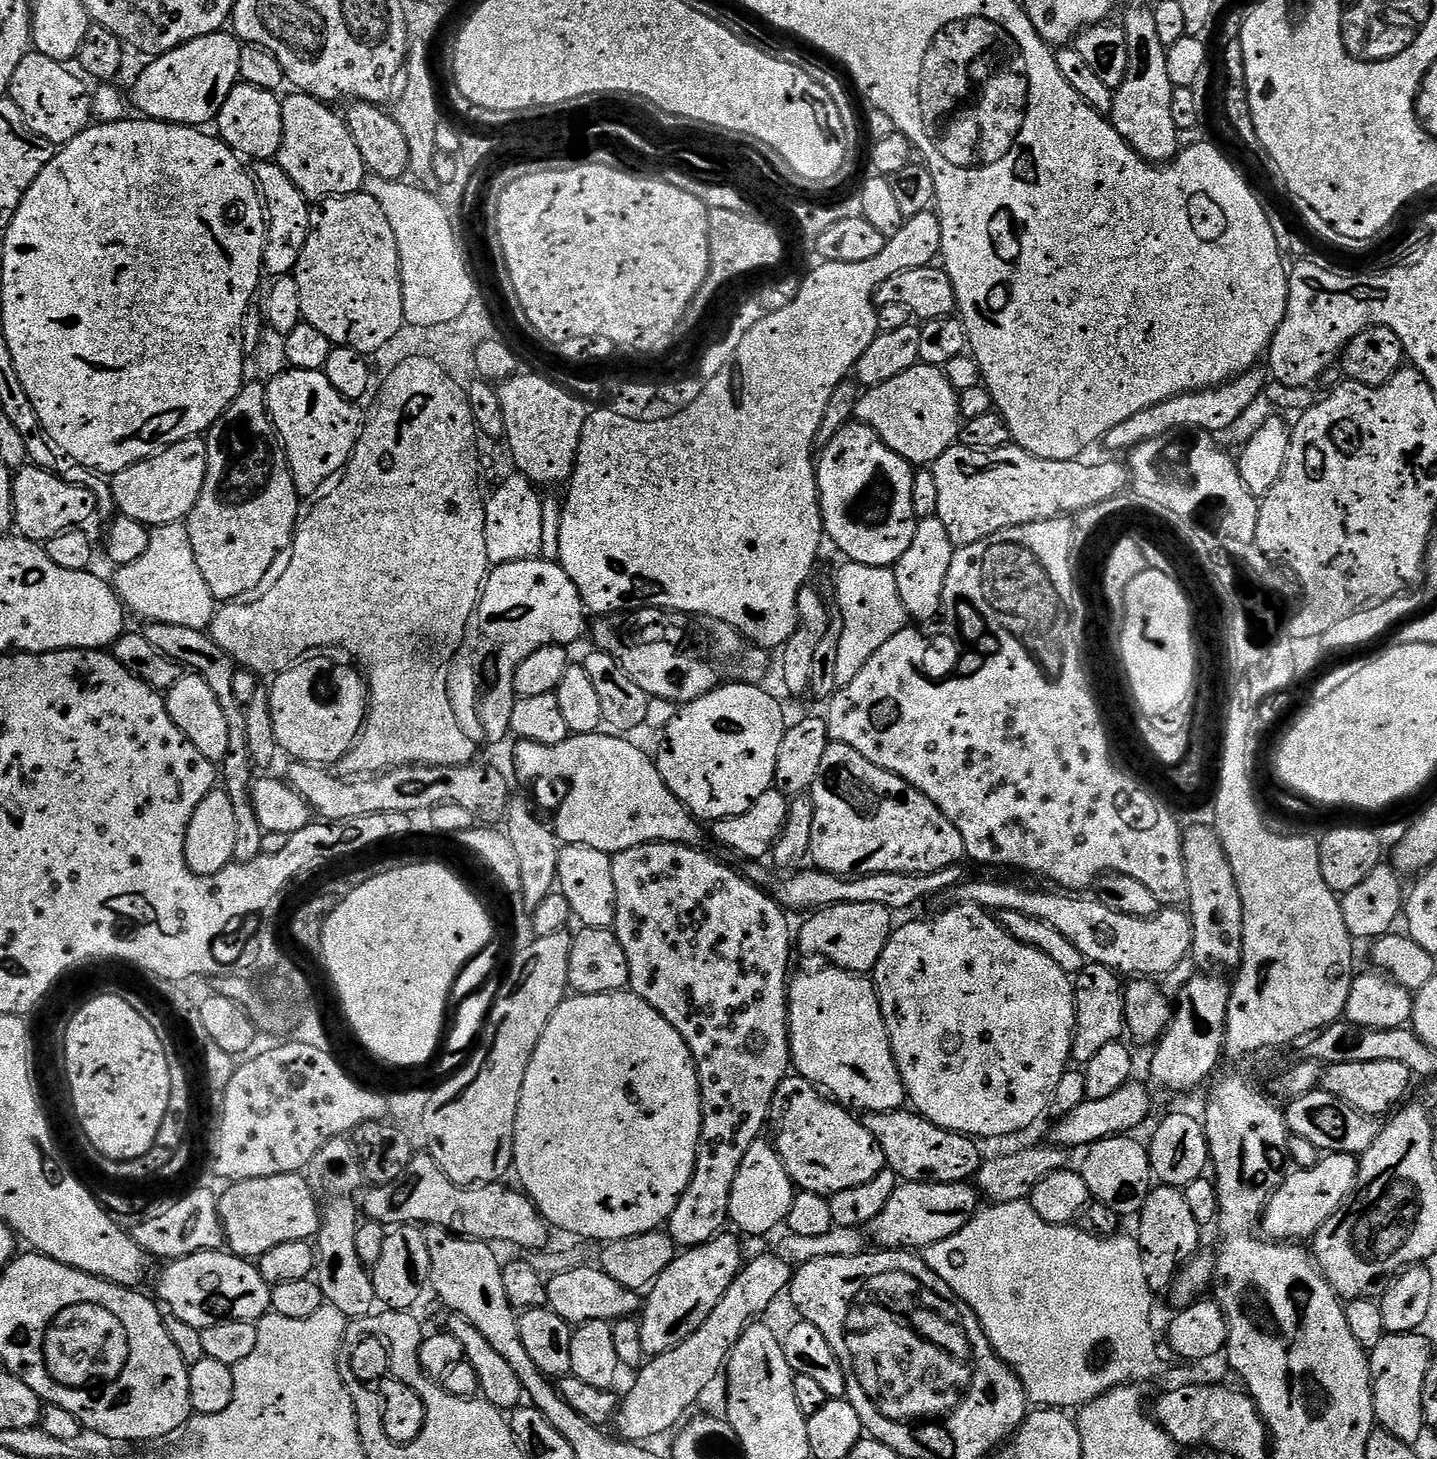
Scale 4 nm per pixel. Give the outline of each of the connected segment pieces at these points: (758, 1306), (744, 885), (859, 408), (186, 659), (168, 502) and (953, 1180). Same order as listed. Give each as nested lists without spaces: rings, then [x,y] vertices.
[[[779,1258],[764,1259],[757,1259],[752,1265],[749,1263],[741,1267],[740,1273],[728,1287],[710,1318],[706,1318],[706,1322],[702,1322],[699,1330],[690,1334],[686,1342],[674,1346],[674,1350],[666,1354],[651,1357],[635,1373],[636,1381],[633,1382],[628,1397],[623,1397],[614,1421],[615,1427],[620,1427],[619,1435],[623,1439],[629,1442],[652,1442],[648,1440],[663,1432],[671,1433],[685,1419],[683,1416],[687,1414],[688,1407],[715,1382],[719,1372],[721,1375],[725,1371],[728,1356],[748,1325],[760,1318],[783,1292],[785,1295],[789,1291],[794,1275],[793,1265]]]
[[[643,844],[630,850],[622,850],[612,856],[612,869],[614,870],[614,888],[616,890],[616,923],[614,931],[618,942],[622,942],[622,950],[626,950],[626,958],[630,966],[630,978],[628,979],[631,991],[642,998],[690,1046],[690,1054],[696,1063],[696,1073],[700,1079],[700,1093],[704,1103],[704,1121],[702,1122],[702,1134],[700,1135],[700,1149],[696,1155],[696,1172],[692,1175],[690,1186],[680,1196],[678,1206],[672,1211],[672,1217],[668,1219],[666,1231],[676,1243],[677,1249],[687,1250],[701,1248],[706,1242],[716,1239],[725,1231],[724,1223],[729,1223],[730,1194],[734,1190],[734,1178],[738,1178],[738,1170],[742,1166],[742,1158],[746,1158],[750,1146],[754,1146],[756,1140],[761,1139],[764,1123],[769,1123],[772,1114],[772,1099],[778,1090],[778,1086],[789,1075],[792,1063],[792,1047],[788,1037],[788,990],[790,987],[790,975],[788,967],[792,964],[792,948],[794,952],[794,928],[788,925],[789,913],[771,895],[764,893],[765,889],[759,884],[752,883],[747,875],[735,872],[727,868],[720,860],[715,860],[708,852],[699,852],[699,847],[690,844]]]
[[[918,363],[898,378],[867,389],[856,404],[855,419],[870,426],[902,458],[914,466],[931,466],[960,439],[960,398],[943,367]]]
[[[149,623],[147,627],[143,629],[143,634],[146,638],[150,638],[150,642],[153,646],[158,646],[158,650],[162,650],[162,654],[166,654],[171,660],[177,660],[185,669],[191,670],[195,675],[204,679],[210,686],[210,690],[214,690],[214,694],[218,698],[218,706],[222,706],[222,714],[226,714],[226,726],[230,726],[230,750],[222,762],[222,784],[227,791],[230,802],[234,802],[234,818],[236,820],[234,861],[237,864],[254,862],[256,858],[262,855],[262,838],[264,837],[265,831],[258,820],[258,814],[252,801],[251,788],[254,784],[254,775],[252,776],[252,772],[254,773],[254,765],[250,758],[250,741],[246,738],[247,711],[245,705],[240,704],[238,698],[234,696],[234,680],[238,671],[238,665],[232,657],[226,655],[222,649],[216,645],[207,631],[199,632],[198,630],[190,630],[186,626]]]
[[[207,439],[183,440],[165,452],[111,477],[112,493],[121,517],[145,526],[181,523],[196,508],[208,469]]]
[[[897,1110],[863,1117],[866,1130],[874,1134],[884,1151],[884,1163],[901,1181],[910,1184],[963,1184],[971,1181],[982,1163],[975,1139],[934,1126],[915,1110]]]

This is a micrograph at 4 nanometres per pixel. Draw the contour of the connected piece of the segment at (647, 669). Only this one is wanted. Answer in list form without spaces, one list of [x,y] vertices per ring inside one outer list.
[[[642,608],[623,618],[593,619],[590,637],[599,651],[608,652],[623,663],[630,678],[648,696],[683,706],[713,692],[722,680],[710,661],[692,653],[688,645],[688,620],[685,613],[669,612],[667,608]]]

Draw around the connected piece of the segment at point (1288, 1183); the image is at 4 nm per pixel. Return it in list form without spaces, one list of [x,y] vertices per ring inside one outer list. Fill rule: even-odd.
[[[1334,1152],[1325,1155],[1312,1168],[1293,1173],[1293,1176],[1292,1173],[1285,1175],[1284,1183],[1273,1194],[1264,1211],[1262,1232],[1267,1239],[1277,1242],[1304,1242],[1304,1239],[1307,1241],[1315,1237],[1322,1225],[1333,1219],[1357,1191],[1360,1161],[1348,1152]]]

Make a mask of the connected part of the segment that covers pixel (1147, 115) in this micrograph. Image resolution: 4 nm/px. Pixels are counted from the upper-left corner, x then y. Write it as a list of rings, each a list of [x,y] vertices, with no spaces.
[[[1151,7],[1130,9],[1128,17],[1122,20],[1122,27],[1126,30],[1130,66],[1126,70],[1122,86],[1115,89],[1110,119],[1116,125],[1118,134],[1122,134],[1124,141],[1143,160],[1163,166],[1176,159],[1177,152],[1182,148],[1182,133],[1174,126],[1174,118],[1170,114],[1173,87],[1170,74],[1166,71],[1168,49],[1158,39]]]

